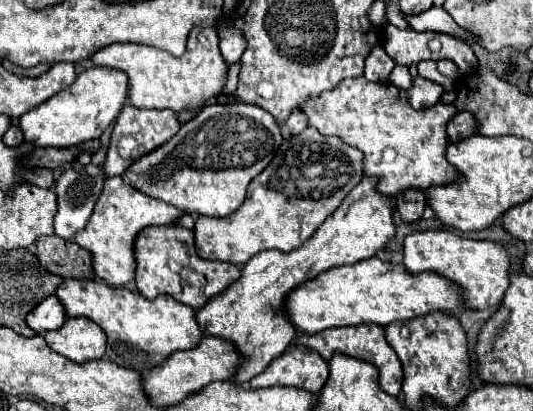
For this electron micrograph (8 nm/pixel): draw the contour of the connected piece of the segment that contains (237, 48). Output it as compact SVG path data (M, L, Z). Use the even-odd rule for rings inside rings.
M224 24L218 28L218 36L220 36L220 52L222 52L224 60L228 64L238 62L242 52L246 50L246 40L242 40L244 38L242 32L230 24Z

